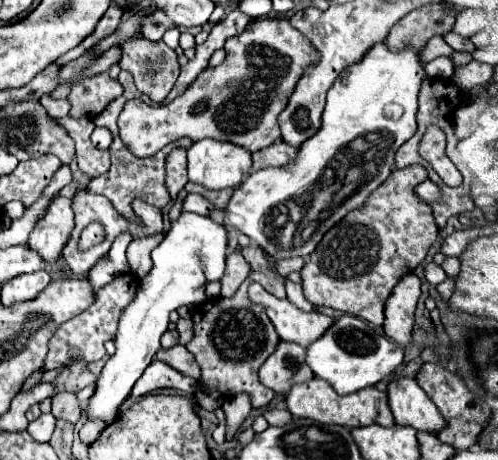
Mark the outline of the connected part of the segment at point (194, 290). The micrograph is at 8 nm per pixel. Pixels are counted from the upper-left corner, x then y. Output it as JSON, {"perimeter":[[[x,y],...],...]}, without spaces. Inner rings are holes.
{"perimeter":[[[181,212],[181,216],[175,222],[171,222],[171,230],[163,238],[163,242],[151,252],[151,272],[141,280],[135,298],[121,312],[115,334],[117,350],[107,360],[97,380],[97,392],[93,394],[87,406],[89,418],[101,418],[105,420],[105,424],[111,424],[115,420],[119,406],[129,396],[131,388],[161,348],[159,340],[167,330],[169,314],[181,306],[199,306],[207,300],[205,284],[223,276],[225,254],[227,230],[215,224],[209,216]]]}

